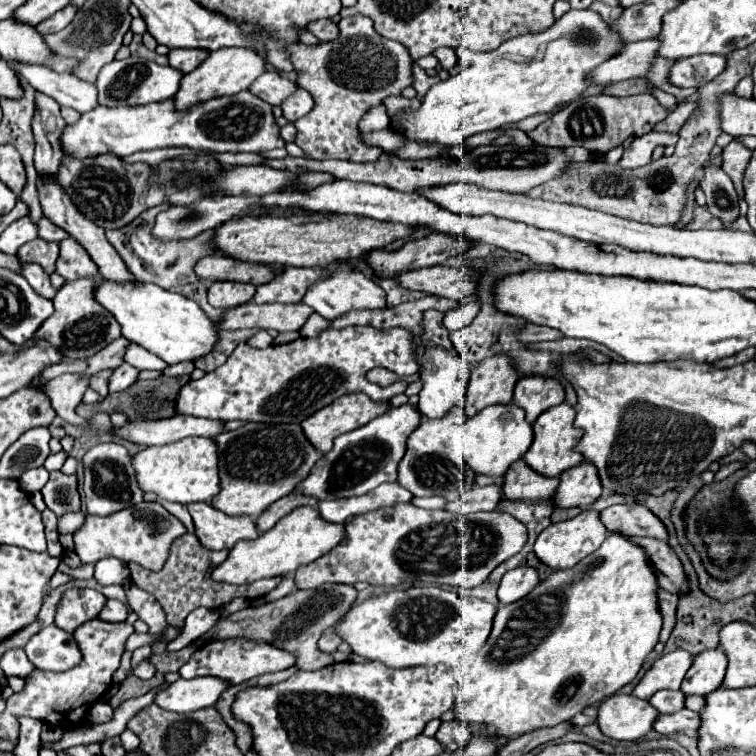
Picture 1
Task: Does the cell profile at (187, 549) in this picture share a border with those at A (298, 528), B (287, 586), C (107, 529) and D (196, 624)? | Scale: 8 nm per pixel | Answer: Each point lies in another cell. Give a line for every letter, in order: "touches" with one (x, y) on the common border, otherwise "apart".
A: touches (237, 584)
B: touches (273, 588)
C: touches (166, 559)
D: touches (198, 607)

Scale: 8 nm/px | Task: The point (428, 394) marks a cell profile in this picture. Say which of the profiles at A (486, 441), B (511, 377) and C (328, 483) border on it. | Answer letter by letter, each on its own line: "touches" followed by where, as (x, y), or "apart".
A: apart
B: touches (467, 385)
C: touches (420, 411)

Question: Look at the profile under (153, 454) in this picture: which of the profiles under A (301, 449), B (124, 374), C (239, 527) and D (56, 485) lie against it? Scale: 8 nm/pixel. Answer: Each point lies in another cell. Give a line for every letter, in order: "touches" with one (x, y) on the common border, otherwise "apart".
A: touches (218, 470)
B: apart
C: touches (199, 502)
D: apart

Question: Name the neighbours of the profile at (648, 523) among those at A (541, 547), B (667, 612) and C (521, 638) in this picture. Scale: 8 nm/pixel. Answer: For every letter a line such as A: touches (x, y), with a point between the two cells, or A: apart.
A: touches (602, 523)
B: apart
C: touches (618, 532)

